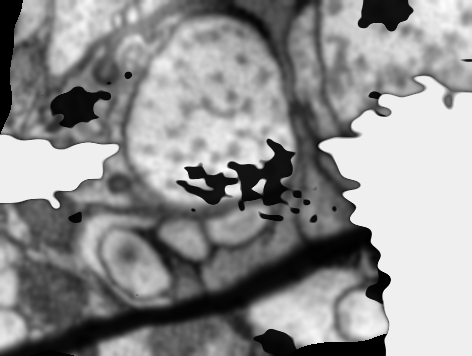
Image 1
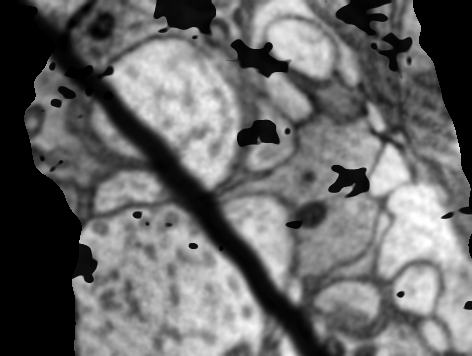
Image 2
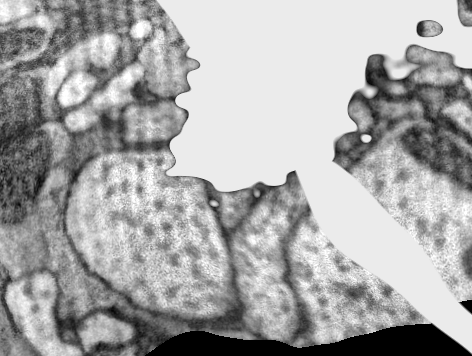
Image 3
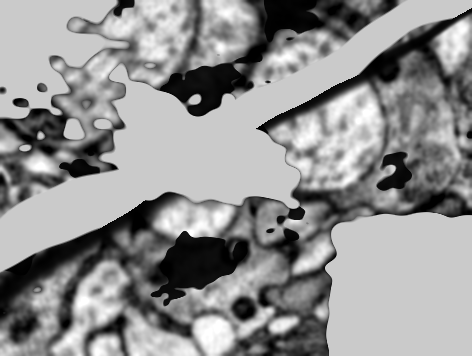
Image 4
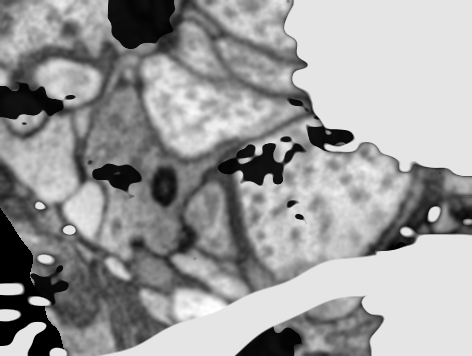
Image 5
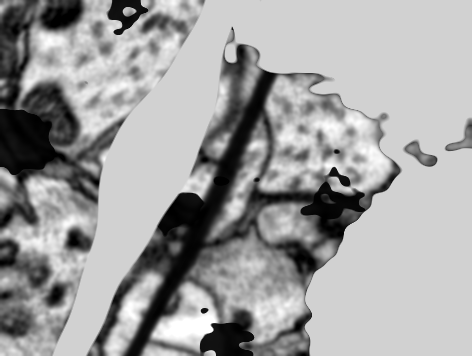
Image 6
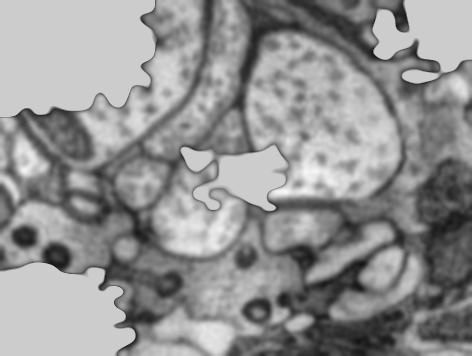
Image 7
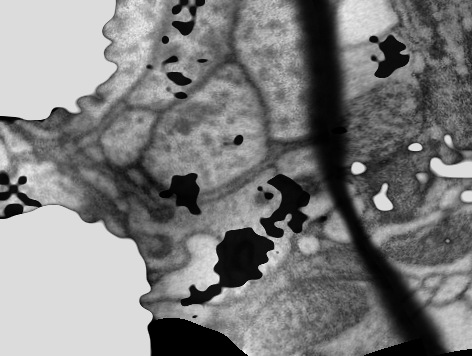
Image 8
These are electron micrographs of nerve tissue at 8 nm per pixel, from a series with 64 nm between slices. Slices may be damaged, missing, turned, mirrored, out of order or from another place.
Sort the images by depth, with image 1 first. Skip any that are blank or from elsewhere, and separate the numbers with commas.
1, 2, 5, 4, 7, 3, 6, 8

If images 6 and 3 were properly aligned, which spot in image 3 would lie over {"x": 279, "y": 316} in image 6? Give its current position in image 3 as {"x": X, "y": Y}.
{"x": 173, "y": 41}

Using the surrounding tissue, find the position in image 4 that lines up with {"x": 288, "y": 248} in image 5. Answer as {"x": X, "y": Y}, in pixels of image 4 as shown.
{"x": 347, "y": 163}

